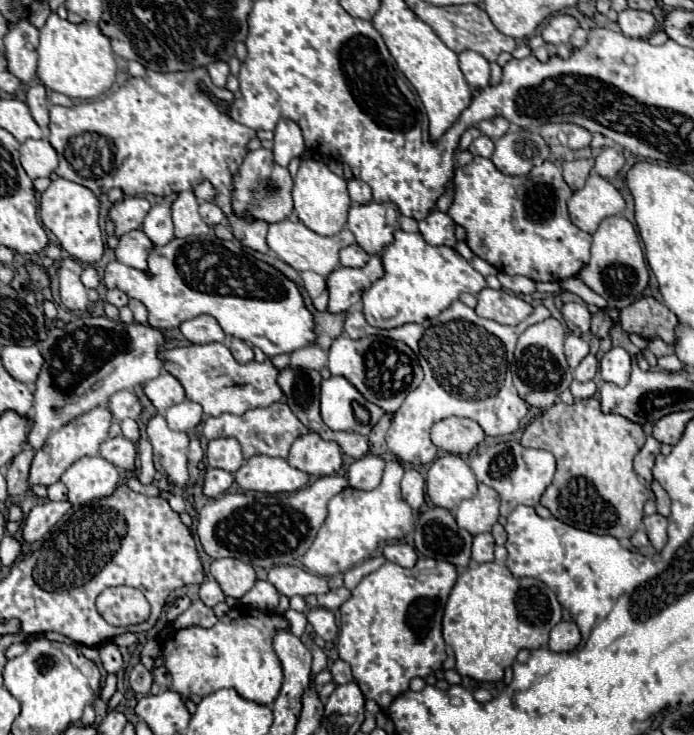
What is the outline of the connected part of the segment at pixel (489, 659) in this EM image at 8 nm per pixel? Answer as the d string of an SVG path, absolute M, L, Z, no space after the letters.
M485 562L457 576L443 614L443 638L455 654L455 670L479 682L503 680L503 670L513 664L521 648L541 648L549 640L549 630L561 622L561 604L555 592L537 578L515 578L505 564Z

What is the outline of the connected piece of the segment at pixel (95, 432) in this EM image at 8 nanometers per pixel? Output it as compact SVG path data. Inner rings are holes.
M97 406L77 418L73 418L71 422L67 422L65 426L61 426L61 430L55 430L53 434L49 434L49 438L45 440L45 444L35 452L35 458L31 462L31 470L29 470L29 484L43 484L49 486L53 482L57 482L61 478L61 474L79 458L83 456L95 456L99 454L99 444L107 438L109 426L111 426L111 412L107 410L107 406Z

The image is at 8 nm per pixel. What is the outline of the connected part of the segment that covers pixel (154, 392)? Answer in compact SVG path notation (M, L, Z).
M161 372L157 378L149 380L145 386L145 396L153 402L153 406L163 412L173 404L179 404L185 400L183 386L179 384L177 378L173 378L169 372Z

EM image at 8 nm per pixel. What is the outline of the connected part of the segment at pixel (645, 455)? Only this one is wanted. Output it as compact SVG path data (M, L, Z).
M649 436L647 442L645 442L645 446L637 452L637 456L633 460L633 466L635 466L637 476L641 476L645 482L651 482L653 480L651 468L653 468L653 462L655 462L655 456L659 454L659 450L661 450L661 444L653 436Z

